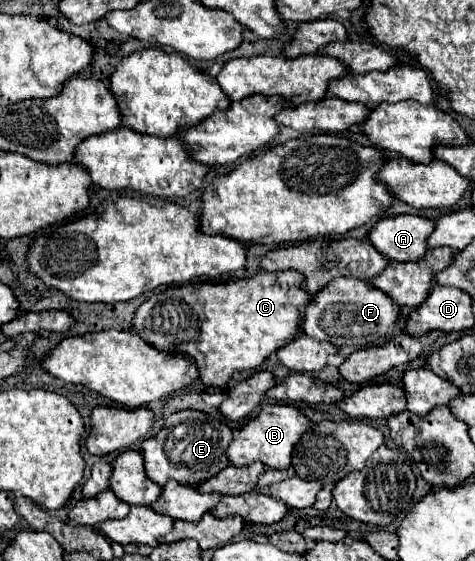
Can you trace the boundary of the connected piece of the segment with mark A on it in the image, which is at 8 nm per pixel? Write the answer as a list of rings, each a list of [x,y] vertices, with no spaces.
[[[387,216],[369,232],[373,246],[395,262],[417,262],[425,258],[427,238],[433,234],[435,220],[423,216]]]

